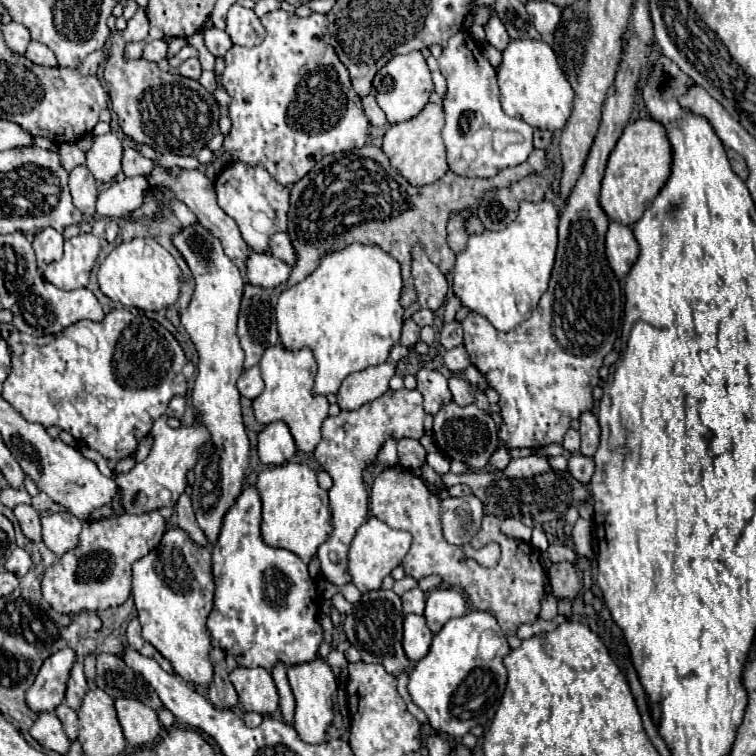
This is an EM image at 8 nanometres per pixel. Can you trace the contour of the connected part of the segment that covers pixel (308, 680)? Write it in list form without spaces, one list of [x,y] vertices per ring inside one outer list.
[[[314,658],[312,662],[288,666],[288,680],[296,698],[296,718],[294,728],[298,736],[308,744],[320,744],[326,738],[326,728],[330,726],[332,714],[332,696],[336,692],[336,676],[330,664],[324,658]]]

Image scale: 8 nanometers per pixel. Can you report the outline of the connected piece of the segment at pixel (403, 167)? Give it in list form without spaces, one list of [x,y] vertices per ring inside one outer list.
[[[428,102],[424,110],[414,116],[412,120],[392,124],[384,134],[382,150],[390,158],[390,164],[412,184],[412,186],[424,186],[434,184],[442,174],[448,172],[448,160],[446,160],[446,148],[442,144],[442,126],[444,126],[444,110],[440,104]]]

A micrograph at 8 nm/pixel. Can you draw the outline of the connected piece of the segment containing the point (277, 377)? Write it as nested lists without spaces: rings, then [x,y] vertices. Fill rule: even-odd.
[[[280,342],[278,346],[270,346],[260,360],[260,370],[266,382],[266,390],[252,404],[256,420],[260,424],[284,420],[296,440],[296,446],[304,452],[312,452],[316,444],[320,442],[320,426],[322,426],[322,420],[328,416],[326,396],[316,396],[312,392],[316,366],[318,364],[310,348],[288,350]]]

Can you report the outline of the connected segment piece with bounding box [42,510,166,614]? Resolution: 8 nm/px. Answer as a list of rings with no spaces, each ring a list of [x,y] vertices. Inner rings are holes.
[[[158,510],[150,512],[150,514],[140,514],[140,516],[132,516],[132,514],[122,514],[122,516],[112,516],[112,518],[100,518],[100,520],[88,520],[82,526],[82,534],[80,534],[80,544],[76,550],[66,552],[54,566],[50,566],[44,574],[42,580],[42,594],[44,600],[62,614],[68,612],[96,612],[96,610],[104,610],[104,608],[112,608],[112,606],[120,606],[126,602],[126,598],[130,596],[130,584],[132,584],[132,570],[130,566],[138,560],[144,558],[154,546],[158,546],[158,542],[162,540],[166,532],[166,520],[162,518],[162,514]]]

